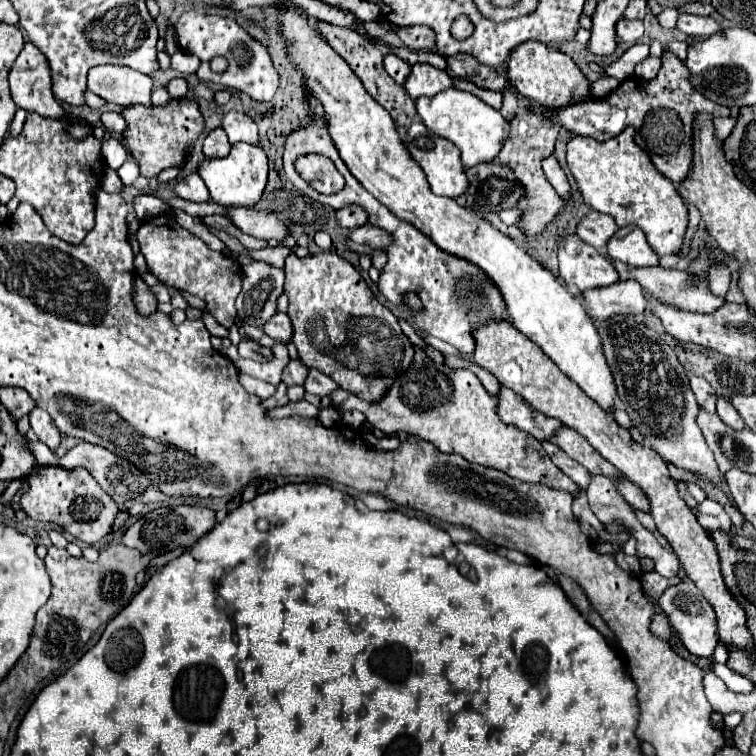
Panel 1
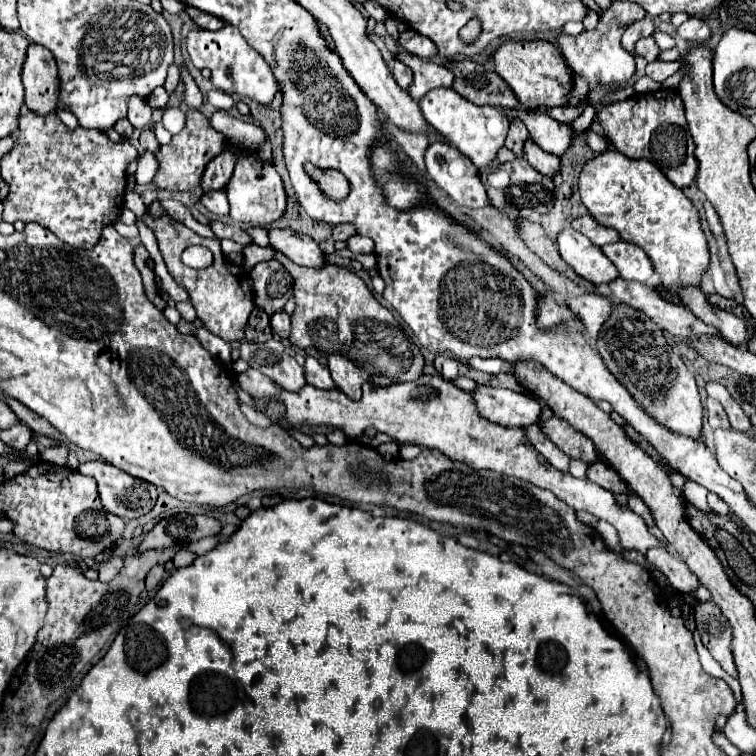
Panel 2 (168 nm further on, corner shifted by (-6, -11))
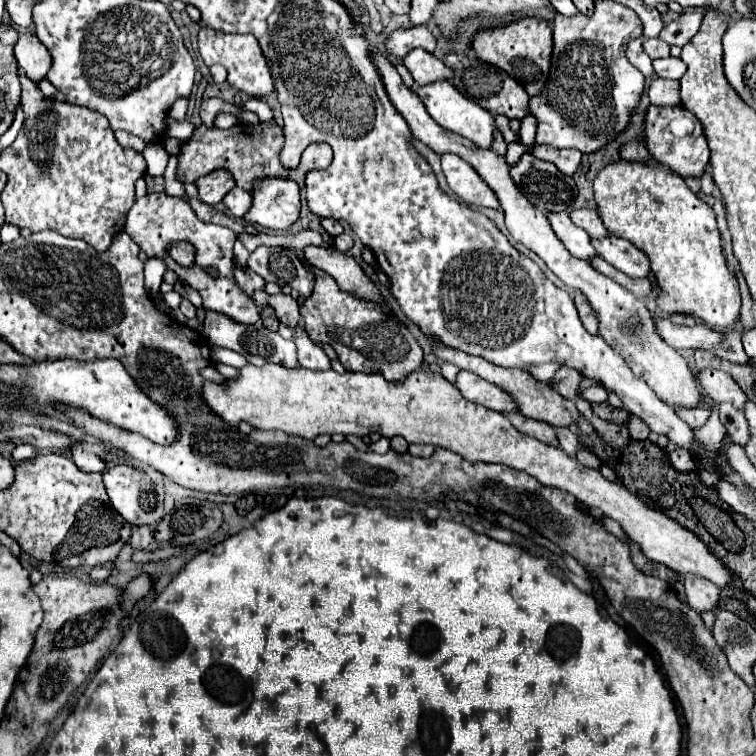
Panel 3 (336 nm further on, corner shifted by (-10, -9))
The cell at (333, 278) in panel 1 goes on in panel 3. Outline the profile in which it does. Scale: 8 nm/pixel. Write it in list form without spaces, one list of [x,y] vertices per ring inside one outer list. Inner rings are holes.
[[[308,265],[304,267],[314,275],[314,291],[300,305],[304,331],[312,337],[312,341],[328,343],[336,351],[338,361],[346,371],[380,373],[386,381],[402,381],[408,373],[422,365],[422,347],[400,319],[386,313],[378,303],[364,301],[352,293],[340,291],[336,281],[324,271],[316,271]]]

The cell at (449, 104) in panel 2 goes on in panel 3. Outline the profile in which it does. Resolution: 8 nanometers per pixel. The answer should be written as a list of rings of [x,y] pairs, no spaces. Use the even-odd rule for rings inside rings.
[[[436,81],[436,83],[424,85],[424,87],[420,87],[416,93],[418,93],[418,97],[424,101],[428,115],[430,115],[438,125],[442,125],[444,129],[454,131],[454,133],[458,133],[458,135],[470,139],[470,141],[472,141],[474,145],[478,145],[480,149],[490,149],[490,145],[492,145],[492,141],[494,141],[494,131],[496,131],[494,115],[488,113],[486,109],[482,109],[480,105],[476,105],[474,101],[466,99],[450,81]]]

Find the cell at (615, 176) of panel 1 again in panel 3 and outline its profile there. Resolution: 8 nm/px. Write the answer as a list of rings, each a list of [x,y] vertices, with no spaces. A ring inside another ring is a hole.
[[[616,161],[606,165],[594,179],[594,201],[598,213],[604,221],[604,227],[622,239],[628,239],[638,249],[642,249],[648,259],[652,273],[658,281],[660,293],[656,303],[666,313],[692,313],[706,321],[708,327],[714,329],[730,329],[738,321],[740,311],[740,291],[738,281],[732,271],[726,267],[720,233],[716,227],[714,211],[688,189],[684,179],[672,173],[668,167],[658,163],[644,163],[644,161]]]

